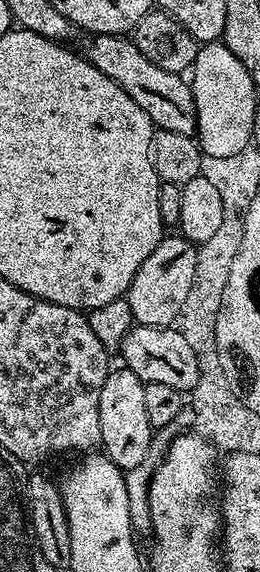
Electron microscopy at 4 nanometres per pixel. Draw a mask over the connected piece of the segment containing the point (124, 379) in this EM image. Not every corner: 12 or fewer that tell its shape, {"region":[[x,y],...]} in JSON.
{"region":[[126,366],[101,386],[102,451],[128,470],[153,437],[141,378]]}

